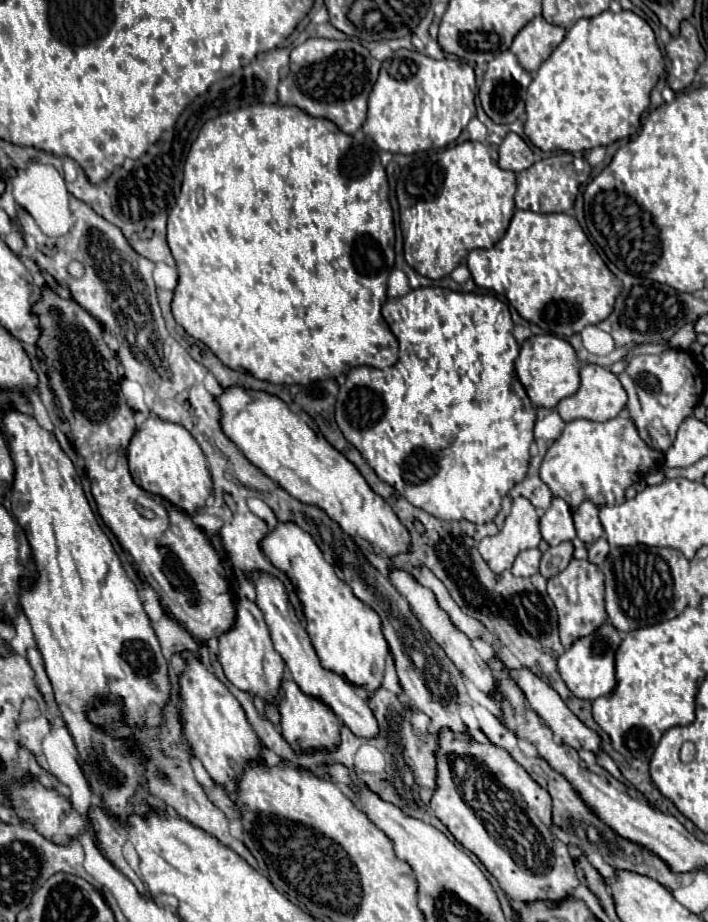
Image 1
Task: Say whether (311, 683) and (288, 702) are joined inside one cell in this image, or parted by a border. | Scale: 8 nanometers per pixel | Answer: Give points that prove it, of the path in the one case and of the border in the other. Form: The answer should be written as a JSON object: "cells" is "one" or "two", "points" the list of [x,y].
{"cells":"two","points":[[287,673],[291,674],[293,681],[296,681],[297,685],[300,685],[303,693],[309,694],[311,697],[320,698],[321,701],[329,705]]}

